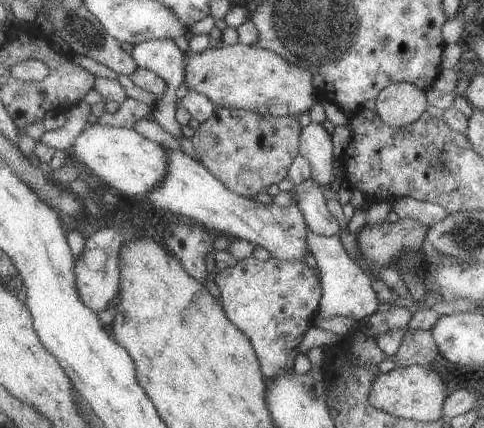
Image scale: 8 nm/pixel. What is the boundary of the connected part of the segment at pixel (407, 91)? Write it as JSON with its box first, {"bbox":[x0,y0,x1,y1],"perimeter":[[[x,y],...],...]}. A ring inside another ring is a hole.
{"bbox":[376,82,428,127],"perimeter":[[[411,82],[392,83],[376,99],[381,119],[391,127],[415,123],[428,111],[426,90]]]}

